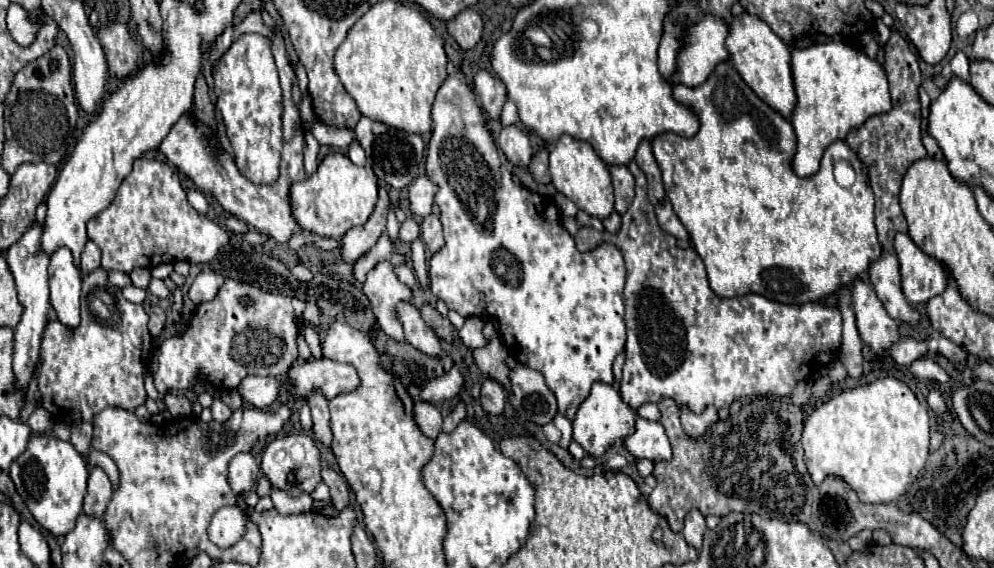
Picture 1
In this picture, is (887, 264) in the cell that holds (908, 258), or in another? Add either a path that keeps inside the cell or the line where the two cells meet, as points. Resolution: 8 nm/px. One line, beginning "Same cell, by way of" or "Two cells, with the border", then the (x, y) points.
Two cells, with the border (894, 251), (894, 253), (897, 255), (900, 266), (901, 290), (903, 291), (903, 294), (905, 295), (907, 302), (915, 306)

